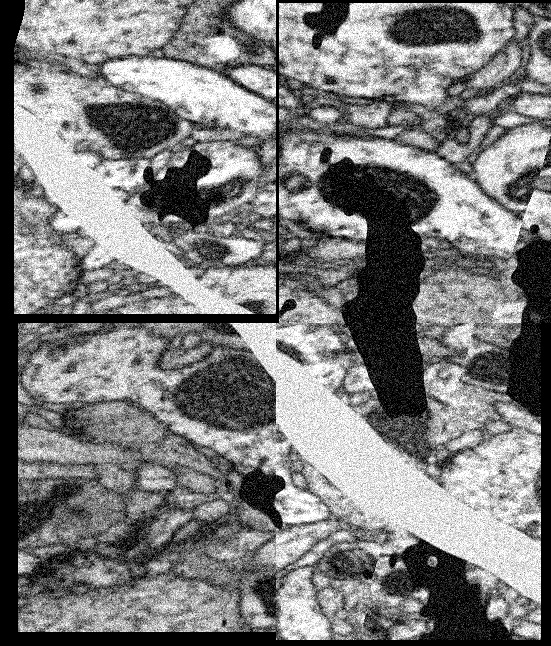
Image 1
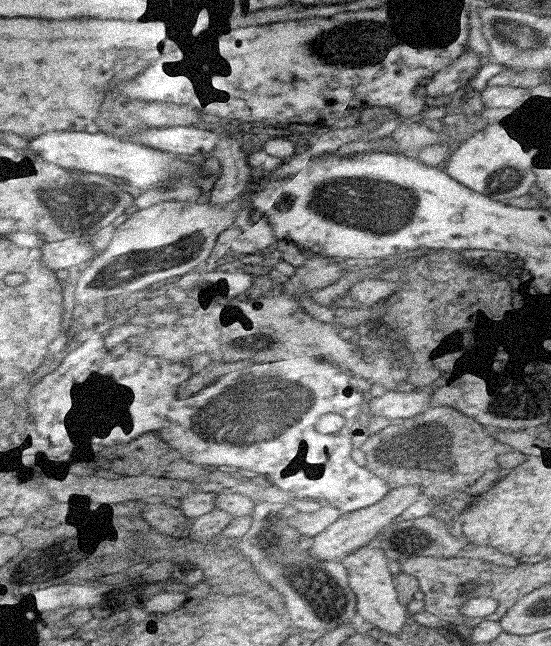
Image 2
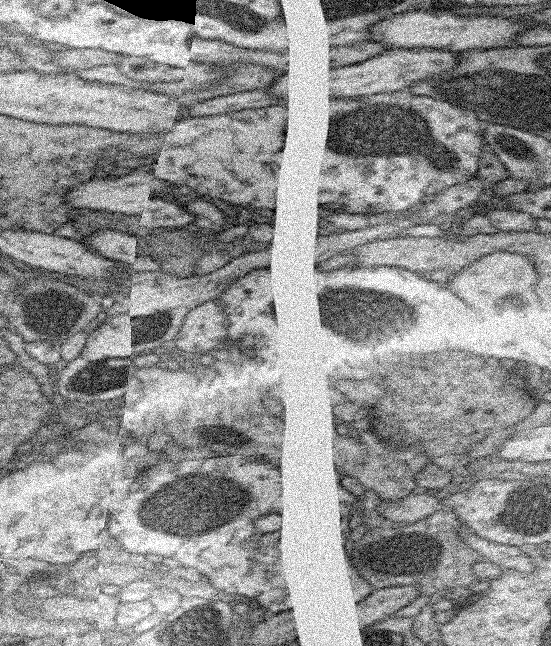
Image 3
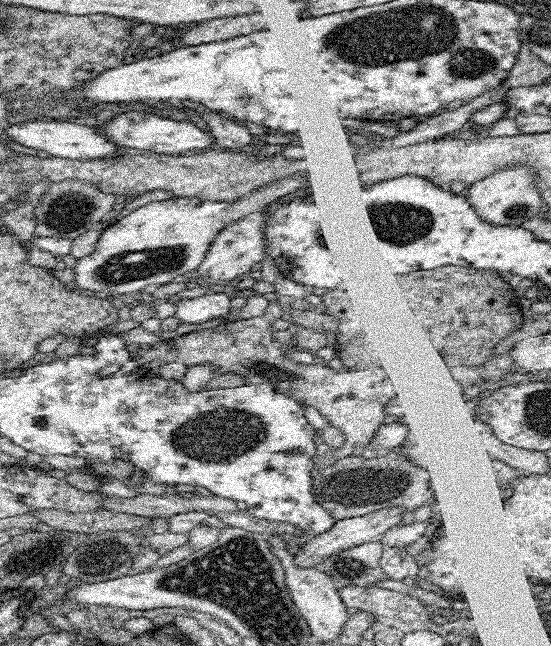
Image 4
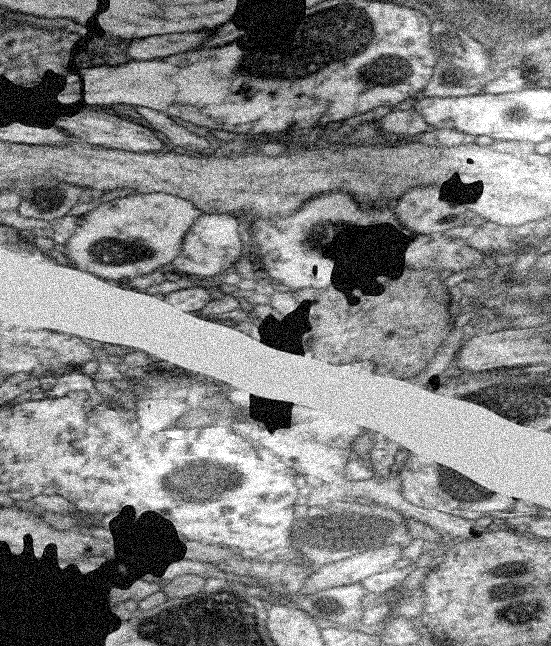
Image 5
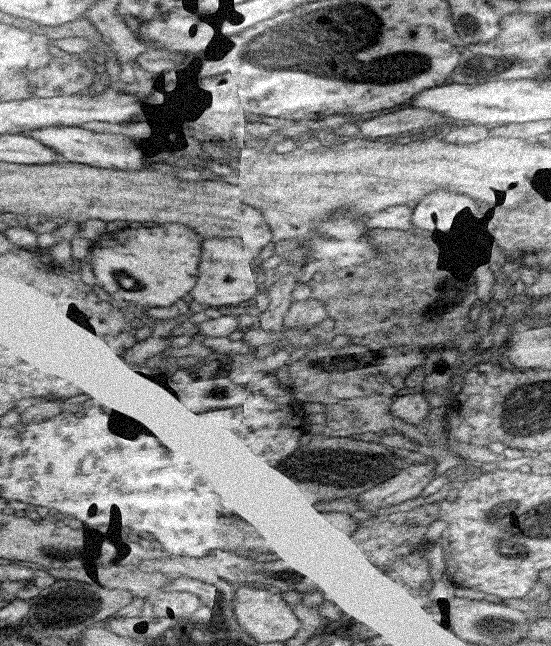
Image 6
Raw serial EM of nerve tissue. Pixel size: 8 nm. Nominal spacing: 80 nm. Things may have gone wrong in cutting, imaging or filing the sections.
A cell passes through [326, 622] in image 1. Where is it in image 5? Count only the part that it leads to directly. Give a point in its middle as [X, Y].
[300, 640]

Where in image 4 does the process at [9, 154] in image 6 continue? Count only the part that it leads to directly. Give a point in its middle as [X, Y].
[70, 140]

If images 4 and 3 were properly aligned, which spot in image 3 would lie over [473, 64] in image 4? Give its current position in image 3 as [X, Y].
[441, 163]

